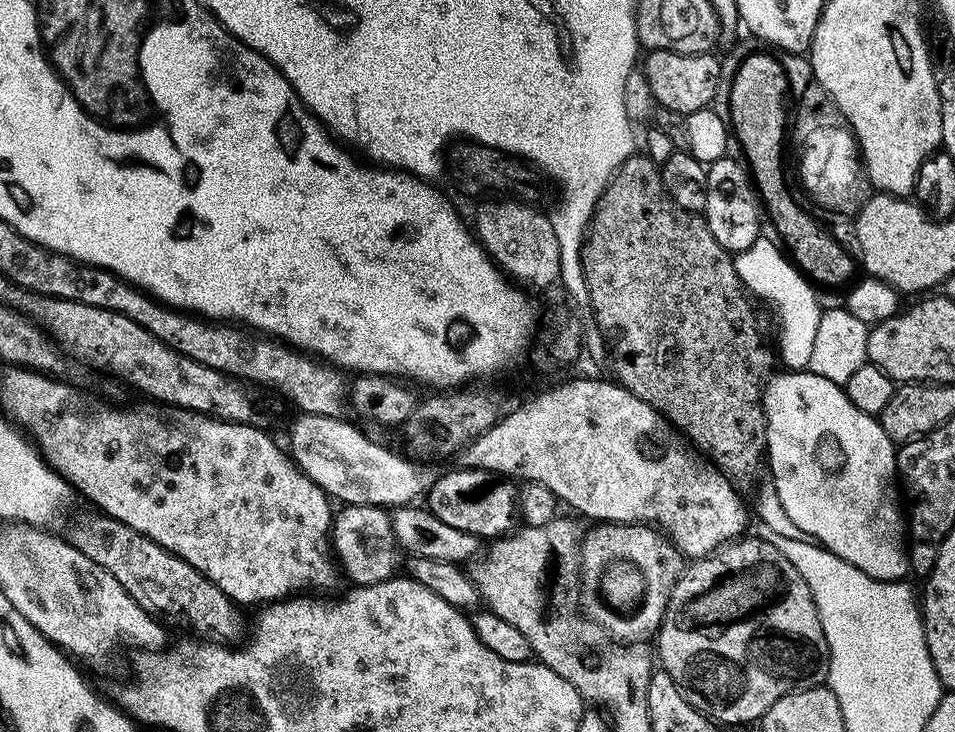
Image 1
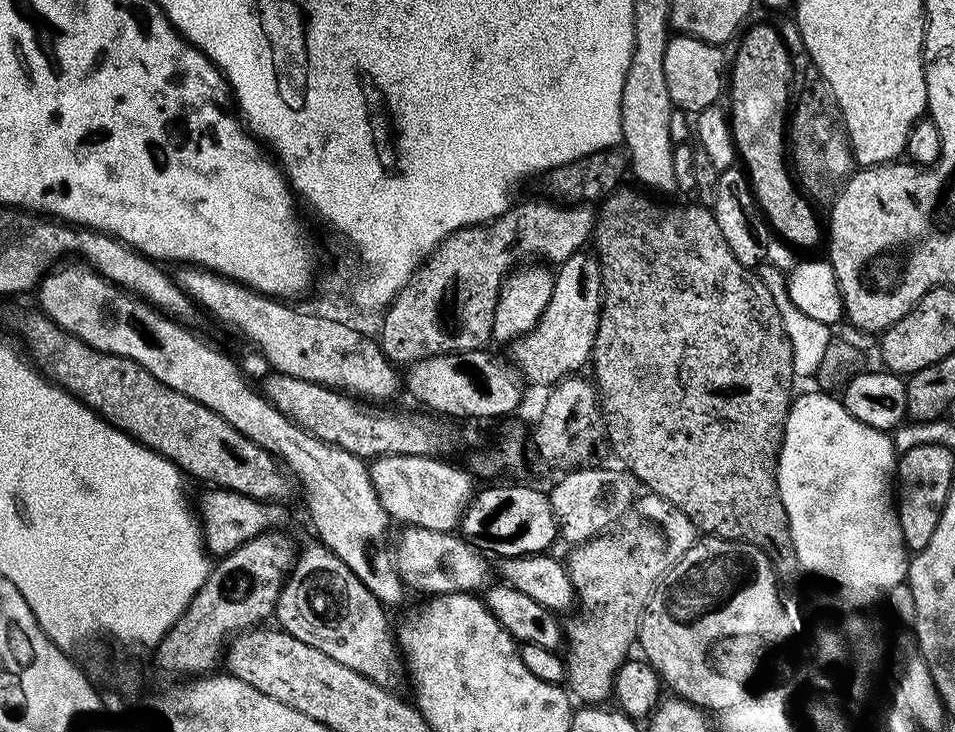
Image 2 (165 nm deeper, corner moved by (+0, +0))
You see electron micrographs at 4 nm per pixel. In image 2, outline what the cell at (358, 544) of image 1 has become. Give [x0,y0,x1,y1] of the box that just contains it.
[398,526,489,596]

